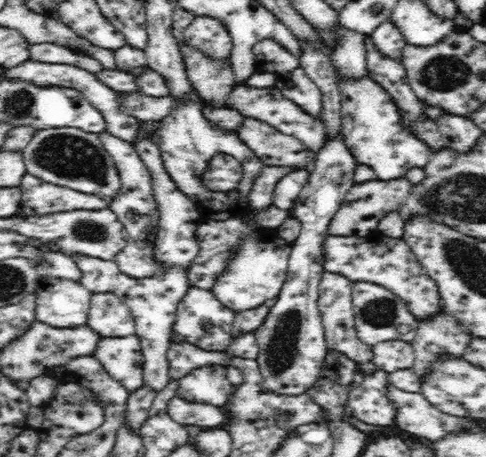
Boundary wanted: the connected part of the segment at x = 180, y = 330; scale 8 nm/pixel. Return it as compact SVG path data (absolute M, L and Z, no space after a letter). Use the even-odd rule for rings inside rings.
M190 287L186 296L178 302L176 322L173 324L171 342L185 342L210 352L228 350L231 343L230 332L235 321L236 312L226 308L210 290Z

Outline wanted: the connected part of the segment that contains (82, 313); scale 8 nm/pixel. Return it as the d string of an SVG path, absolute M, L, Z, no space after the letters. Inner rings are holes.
M39 277L35 284L35 318L56 328L87 324L91 293L82 283Z

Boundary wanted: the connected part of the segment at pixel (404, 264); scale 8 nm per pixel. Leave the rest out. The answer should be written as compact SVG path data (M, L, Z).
M384 234L369 237L326 236L323 245L325 272L341 274L353 282L368 281L382 285L396 293L408 305L408 310L419 321L442 310L437 284L427 275L416 255L403 239L389 238Z

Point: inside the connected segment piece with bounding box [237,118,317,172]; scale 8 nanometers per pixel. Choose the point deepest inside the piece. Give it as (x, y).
(276, 149)

